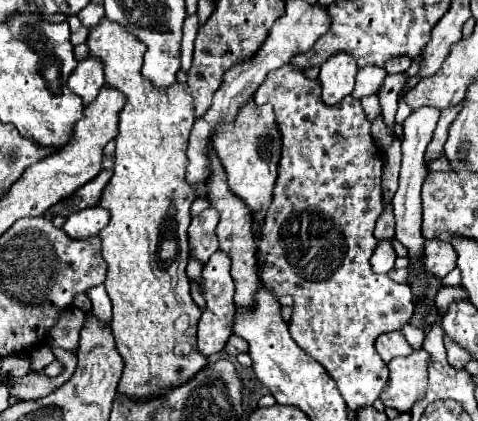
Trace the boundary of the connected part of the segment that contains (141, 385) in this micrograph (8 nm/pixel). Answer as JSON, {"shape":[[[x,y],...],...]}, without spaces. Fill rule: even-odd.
{"shape":[[[106,17],[90,27],[86,39],[88,51],[92,57],[104,63],[106,87],[118,89],[126,97],[126,105],[118,115],[118,135],[116,135],[116,161],[114,175],[110,183],[104,187],[100,197],[100,207],[110,211],[110,223],[102,229],[102,257],[108,263],[106,275],[106,291],[112,299],[112,333],[116,337],[118,353],[124,359],[124,373],[118,383],[118,391],[134,397],[156,397],[166,389],[182,385],[192,379],[204,365],[206,357],[196,349],[196,323],[202,315],[200,307],[190,297],[190,281],[186,277],[188,263],[188,225],[190,225],[190,205],[196,197],[192,197],[192,185],[184,181],[188,157],[188,133],[194,125],[192,117],[192,97],[186,93],[186,85],[172,85],[172,89],[152,89],[150,81],[144,81],[140,73],[142,55],[146,51],[144,43],[138,37],[132,37],[128,29],[108,21]],[[164,241],[174,243],[172,257],[162,257],[160,249]],[[180,315],[188,315],[188,327],[184,331],[176,329],[176,319]]]}

